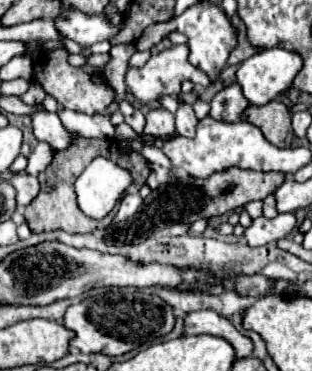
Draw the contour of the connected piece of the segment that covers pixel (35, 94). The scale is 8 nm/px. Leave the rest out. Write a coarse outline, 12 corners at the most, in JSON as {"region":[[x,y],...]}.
{"region":[[32,83],[20,99],[26,105],[42,103],[46,97],[38,83]]}

